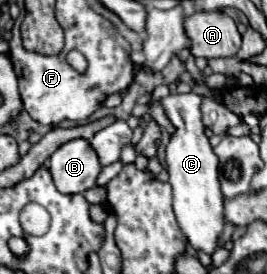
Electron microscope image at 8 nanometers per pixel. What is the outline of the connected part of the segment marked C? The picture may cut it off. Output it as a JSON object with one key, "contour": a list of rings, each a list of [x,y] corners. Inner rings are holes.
{"contour":[[[171,93],[161,99],[161,107],[175,127],[175,133],[167,145],[167,173],[173,187],[173,211],[177,223],[193,249],[213,253],[217,249],[217,239],[223,231],[223,195],[217,179],[217,155],[205,135],[205,125],[201,121],[201,95],[197,93]]]}

